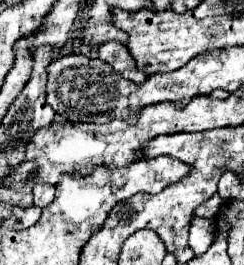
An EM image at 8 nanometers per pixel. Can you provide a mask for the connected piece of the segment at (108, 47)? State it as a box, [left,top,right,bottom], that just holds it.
[99,42,147,84]

